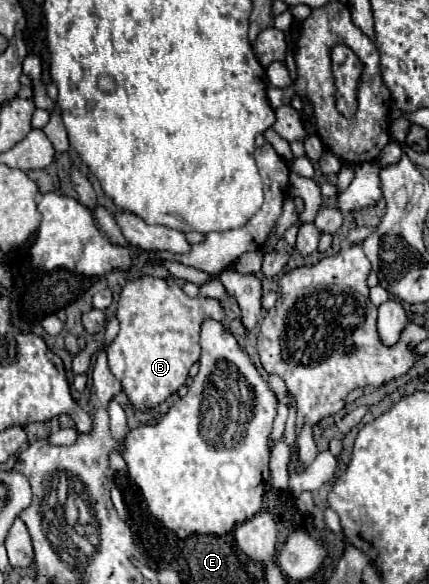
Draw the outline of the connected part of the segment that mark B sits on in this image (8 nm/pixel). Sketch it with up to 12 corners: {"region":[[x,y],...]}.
{"region":[[139,277],[119,295],[109,367],[135,409],[199,359],[217,299]]}

